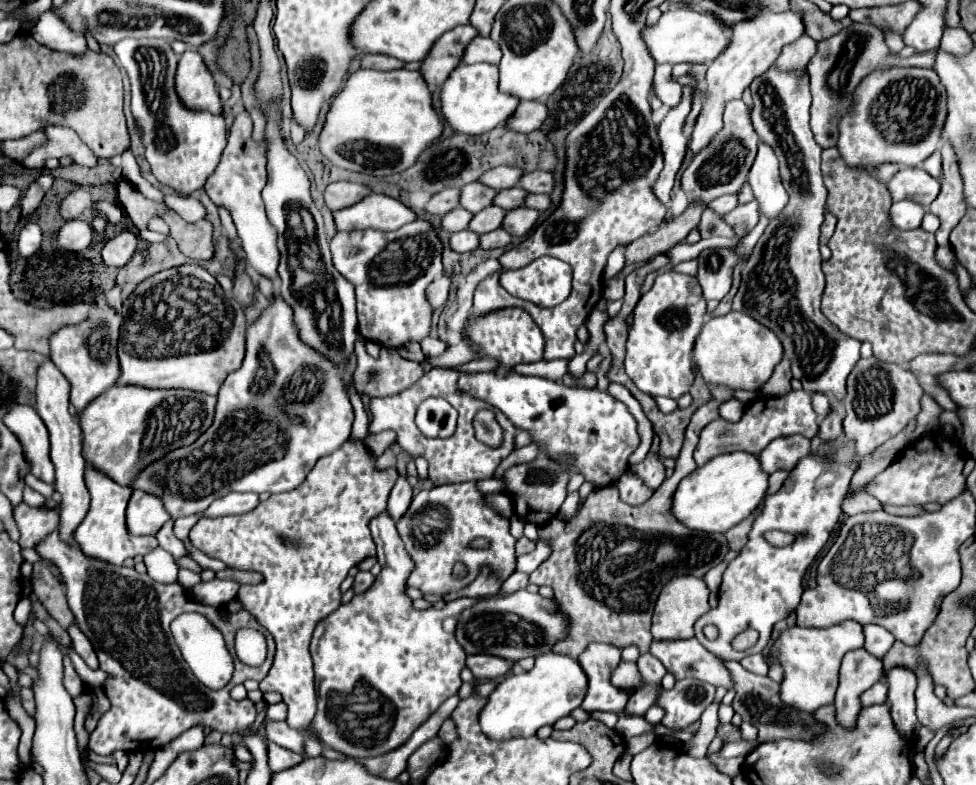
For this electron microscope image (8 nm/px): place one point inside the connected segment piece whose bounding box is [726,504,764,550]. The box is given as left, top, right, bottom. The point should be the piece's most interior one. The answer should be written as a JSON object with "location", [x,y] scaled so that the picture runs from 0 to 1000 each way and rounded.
{"location":[756,683]}

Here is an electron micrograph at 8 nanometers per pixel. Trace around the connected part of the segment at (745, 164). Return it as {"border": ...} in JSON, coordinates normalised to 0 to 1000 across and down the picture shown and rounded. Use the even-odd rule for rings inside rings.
{"border":[[[759,126],[750,127],[742,135],[741,157],[740,168],[736,168],[736,173],[730,178],[730,183],[725,183],[725,189],[721,189],[721,194],[711,199],[711,204],[699,222],[699,242],[703,245],[705,257],[725,260],[727,255],[740,247],[758,247],[760,237],[766,232],[766,219],[775,201],[773,183],[777,189],[779,181],[777,181],[777,171],[773,168],[773,163],[768,163],[770,168],[766,168],[766,161],[770,161],[768,145]]]}

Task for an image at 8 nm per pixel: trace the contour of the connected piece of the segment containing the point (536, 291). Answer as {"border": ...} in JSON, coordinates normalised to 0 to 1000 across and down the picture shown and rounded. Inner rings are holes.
{"border":[[[555,326],[549,329],[547,334],[543,334],[541,339],[533,341],[533,344],[516,344],[512,352],[512,362],[529,380],[535,382],[543,382],[551,390],[570,390],[576,382],[580,382],[580,377],[584,375],[586,367],[586,341],[582,336],[578,336],[576,331],[564,329],[564,326]]]}

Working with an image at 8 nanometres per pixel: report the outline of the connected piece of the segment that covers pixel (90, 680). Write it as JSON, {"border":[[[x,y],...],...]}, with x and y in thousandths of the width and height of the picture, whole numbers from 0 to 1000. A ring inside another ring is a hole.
{"border":[[[64,825],[64,832],[66,834],[70,833],[72,836],[77,851],[78,856],[86,869],[96,875],[102,876],[106,874],[110,864],[110,859],[105,854],[94,854],[90,850],[90,847],[78,833],[78,831],[74,828],[70,828],[69,825]]]}

